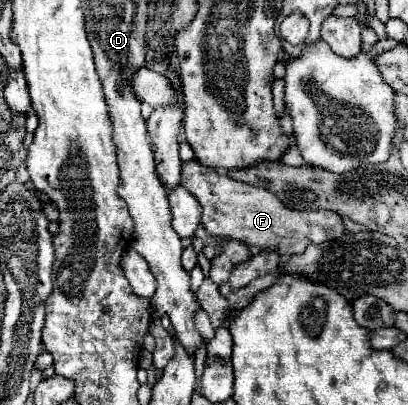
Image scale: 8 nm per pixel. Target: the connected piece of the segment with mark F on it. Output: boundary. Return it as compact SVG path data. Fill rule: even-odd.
M196 159L182 163L182 183L190 195L194 195L202 207L202 225L208 235L222 239L236 239L246 245L264 249L276 249L282 257L302 253L310 243L324 243L338 239L344 233L340 215L334 211L292 211L282 207L274 193L262 187L250 187L234 181L224 173L200 165Z

